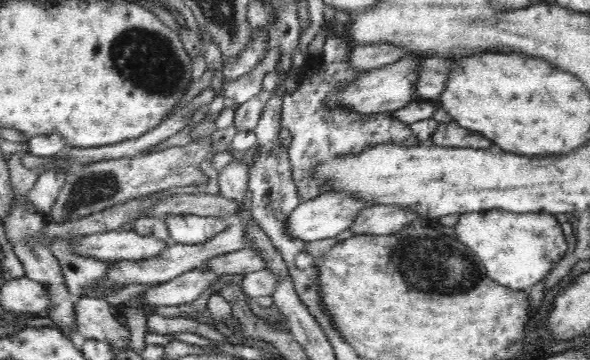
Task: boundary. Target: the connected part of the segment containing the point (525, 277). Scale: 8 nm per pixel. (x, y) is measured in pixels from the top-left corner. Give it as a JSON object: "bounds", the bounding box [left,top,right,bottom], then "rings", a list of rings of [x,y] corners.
{"bounds":[454,209,568,292],"rings":[[[493,209],[461,215],[454,236],[484,264],[488,276],[502,286],[529,292],[549,275],[566,255],[568,244],[564,232],[552,214],[515,214]]]}

